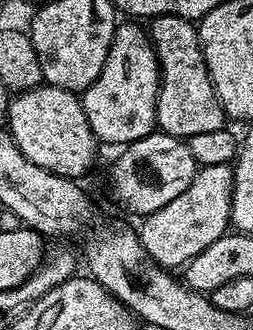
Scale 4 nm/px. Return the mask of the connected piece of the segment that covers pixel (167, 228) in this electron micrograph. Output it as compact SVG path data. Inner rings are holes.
M227 163L200 167L191 185L179 197L174 197L174 201L170 201L170 205L162 205L162 209L143 216L139 220L140 227L138 226L138 234L140 240L148 256L157 265L165 269L183 268L194 257L198 257L198 253L202 253L202 249L206 249L209 245L214 245L214 241L218 241L218 237L225 235L229 230L232 218L234 175L235 170Z

